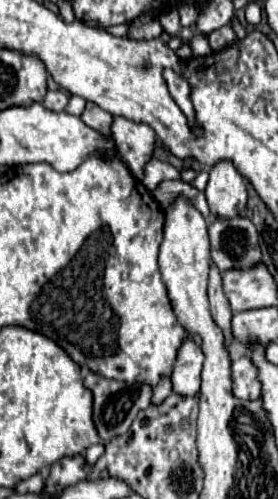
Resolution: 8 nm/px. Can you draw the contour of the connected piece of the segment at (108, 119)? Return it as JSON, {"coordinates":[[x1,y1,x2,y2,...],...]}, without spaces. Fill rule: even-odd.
{"coordinates":[[88,101,86,107,84,107,84,113,80,115,80,119,82,119,88,127,92,127,94,131,98,131,100,135,104,135,104,137,110,137,110,135,112,135,112,133,110,133,110,125,112,125,112,119,114,119,114,117,112,117,108,111,100,109,96,103]]}

